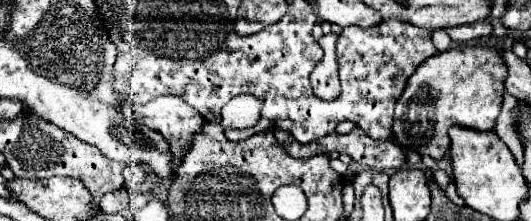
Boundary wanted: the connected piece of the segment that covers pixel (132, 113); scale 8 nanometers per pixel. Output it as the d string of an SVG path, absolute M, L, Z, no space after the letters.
M160 97L148 105L134 105L134 103L126 101L122 111L124 111L126 119L136 119L138 123L144 123L146 127L150 127L166 137L166 141L170 145L170 153L172 153L172 169L176 169L182 163L184 155L188 153L188 149L192 145L192 139L206 125L206 119L202 115L198 115L192 107L188 107L188 103L184 103L180 97Z

